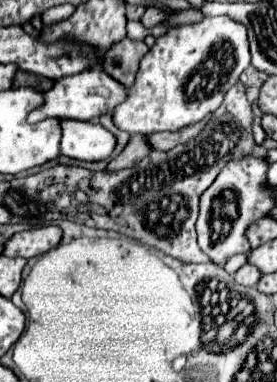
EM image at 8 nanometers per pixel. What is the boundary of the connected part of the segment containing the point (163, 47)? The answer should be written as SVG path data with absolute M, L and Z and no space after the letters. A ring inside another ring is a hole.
M205 17L201 23L181 25L161 35L141 59L137 79L127 89L127 99L113 109L117 129L129 135L179 131L211 115L225 95L251 65L247 31L229 17Z

